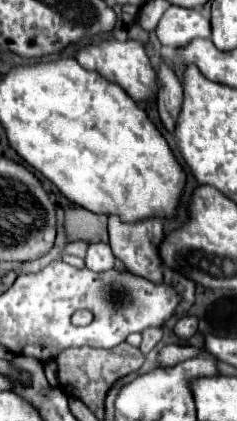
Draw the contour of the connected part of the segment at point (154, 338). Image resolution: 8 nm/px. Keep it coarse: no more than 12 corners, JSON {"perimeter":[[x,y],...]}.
{"perimeter":[[144,330],[140,350],[146,356],[162,338],[162,330]]}

